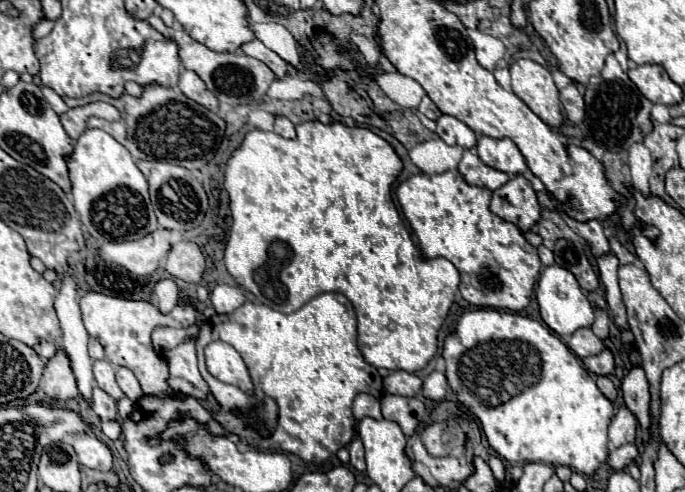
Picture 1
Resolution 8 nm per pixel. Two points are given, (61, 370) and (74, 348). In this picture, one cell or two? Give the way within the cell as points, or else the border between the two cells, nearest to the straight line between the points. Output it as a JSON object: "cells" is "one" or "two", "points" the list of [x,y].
{"cells":"two","points":[[60,348],[64,351],[64,354],[67,355],[68,362],[70,362],[71,364],[72,374],[75,376],[76,386],[79,390],[80,395]]}

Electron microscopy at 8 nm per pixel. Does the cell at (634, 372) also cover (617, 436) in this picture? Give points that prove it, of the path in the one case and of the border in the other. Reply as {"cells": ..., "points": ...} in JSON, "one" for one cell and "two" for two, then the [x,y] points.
{"cells":"two","points":[[625,404],[631,410],[631,413],[633,413],[633,415],[635,415],[635,417],[637,418],[638,425]]}

